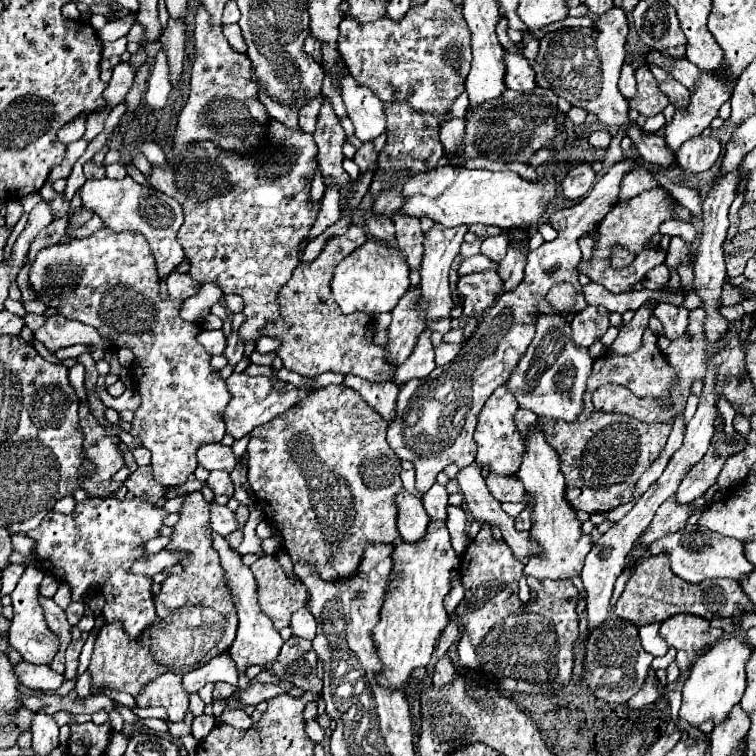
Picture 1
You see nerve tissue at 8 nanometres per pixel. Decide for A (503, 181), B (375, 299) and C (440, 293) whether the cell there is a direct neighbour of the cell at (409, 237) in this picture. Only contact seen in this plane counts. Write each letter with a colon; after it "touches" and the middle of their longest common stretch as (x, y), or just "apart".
A: touches (407, 215)
B: touches (404, 256)
C: touches (423, 252)

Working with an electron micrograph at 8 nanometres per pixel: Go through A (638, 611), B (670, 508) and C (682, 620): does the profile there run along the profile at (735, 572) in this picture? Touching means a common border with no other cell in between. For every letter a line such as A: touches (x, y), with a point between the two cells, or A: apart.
A: touches (686, 580)
B: touches (666, 536)
C: apart

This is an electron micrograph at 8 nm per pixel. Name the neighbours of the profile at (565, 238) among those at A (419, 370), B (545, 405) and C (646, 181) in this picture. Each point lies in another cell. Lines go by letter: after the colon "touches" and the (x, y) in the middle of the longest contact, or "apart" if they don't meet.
A: touches (418, 378)
B: touches (529, 343)
C: touches (621, 183)

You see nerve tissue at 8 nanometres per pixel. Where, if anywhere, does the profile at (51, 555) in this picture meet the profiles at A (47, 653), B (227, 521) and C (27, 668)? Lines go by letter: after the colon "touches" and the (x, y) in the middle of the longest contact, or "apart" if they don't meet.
A: touches (40, 567)
B: apart
C: apart

